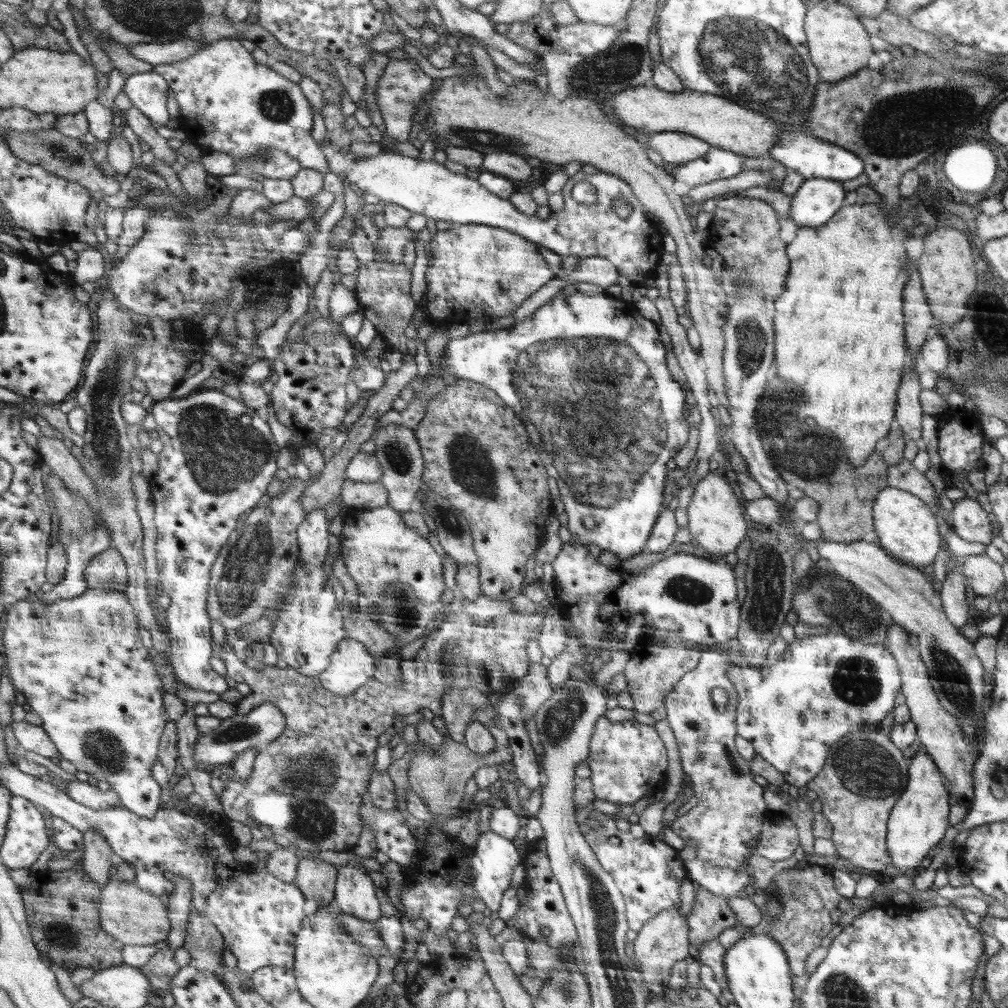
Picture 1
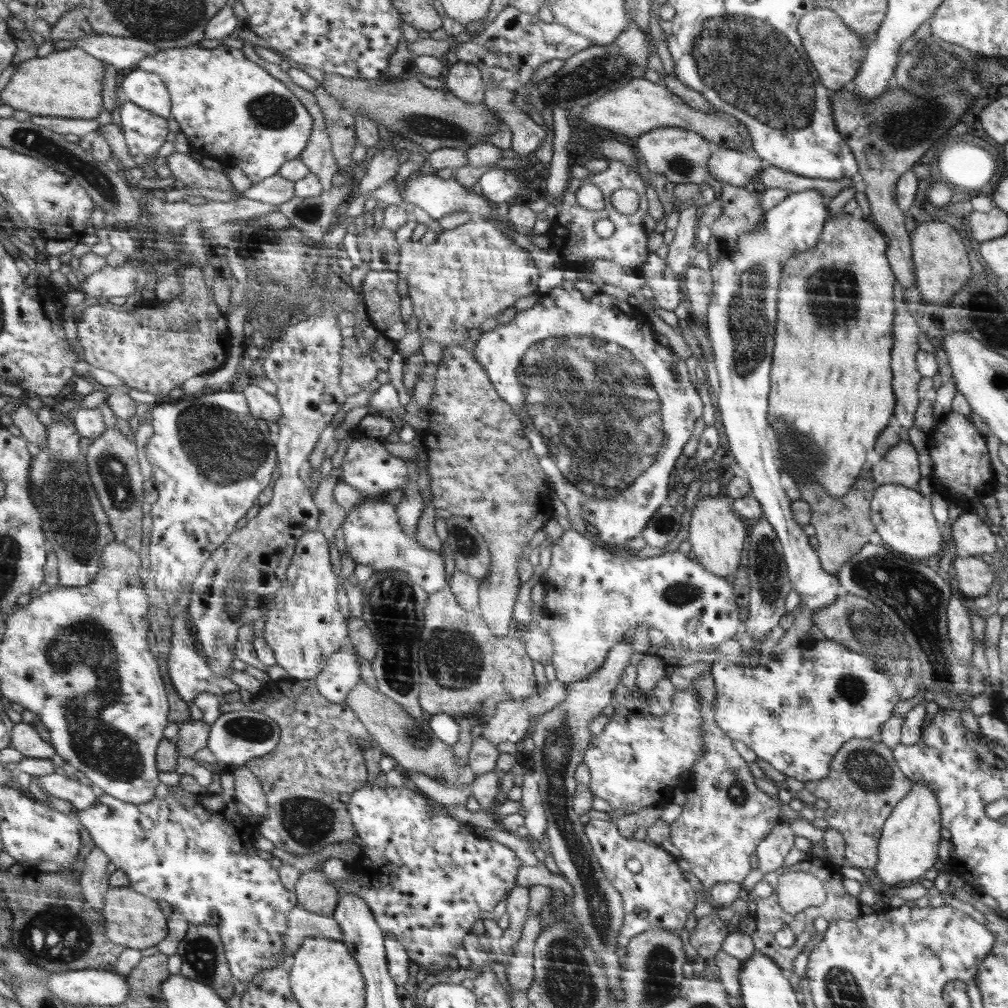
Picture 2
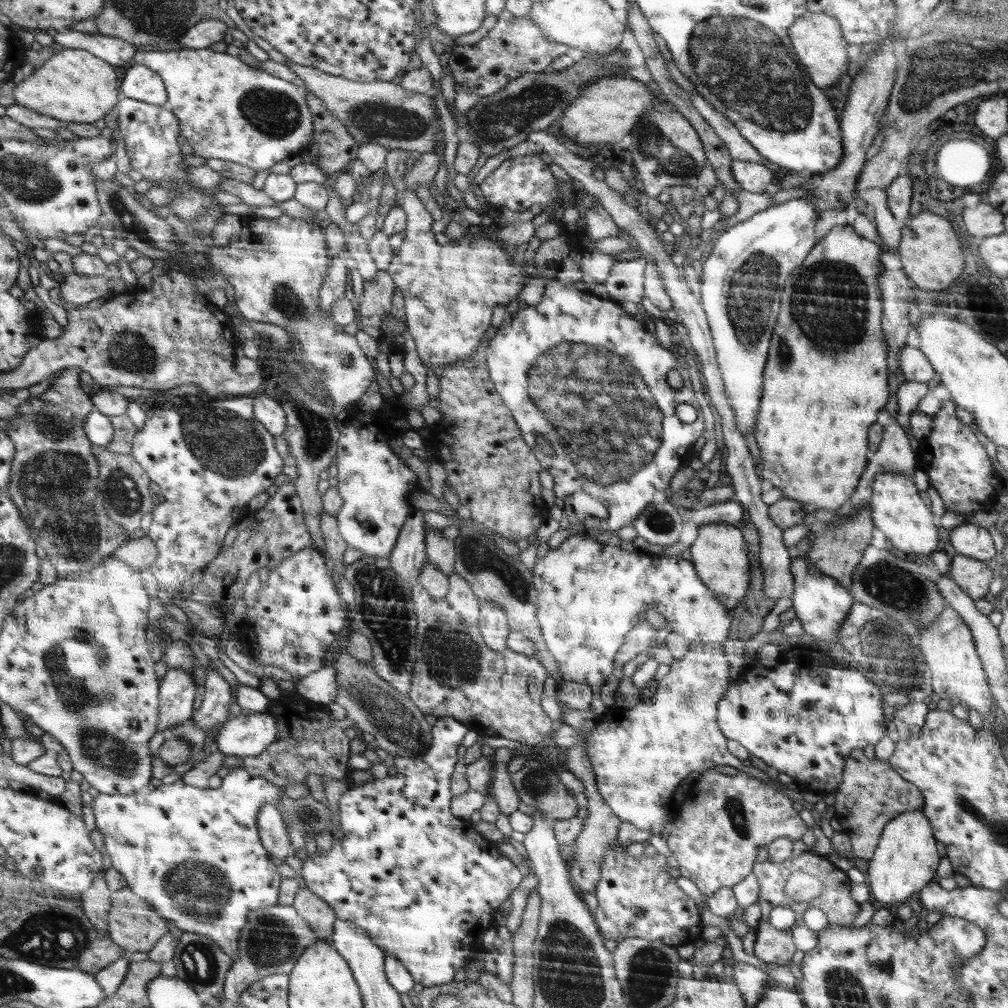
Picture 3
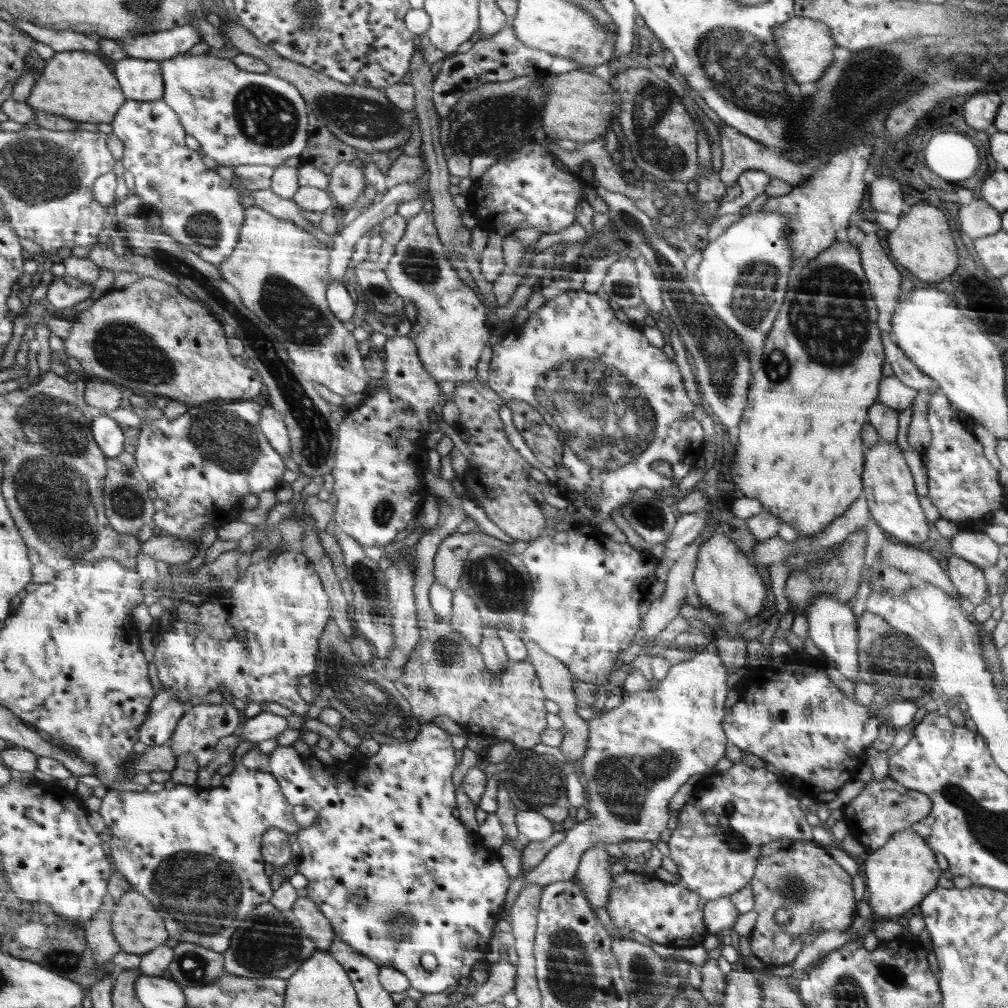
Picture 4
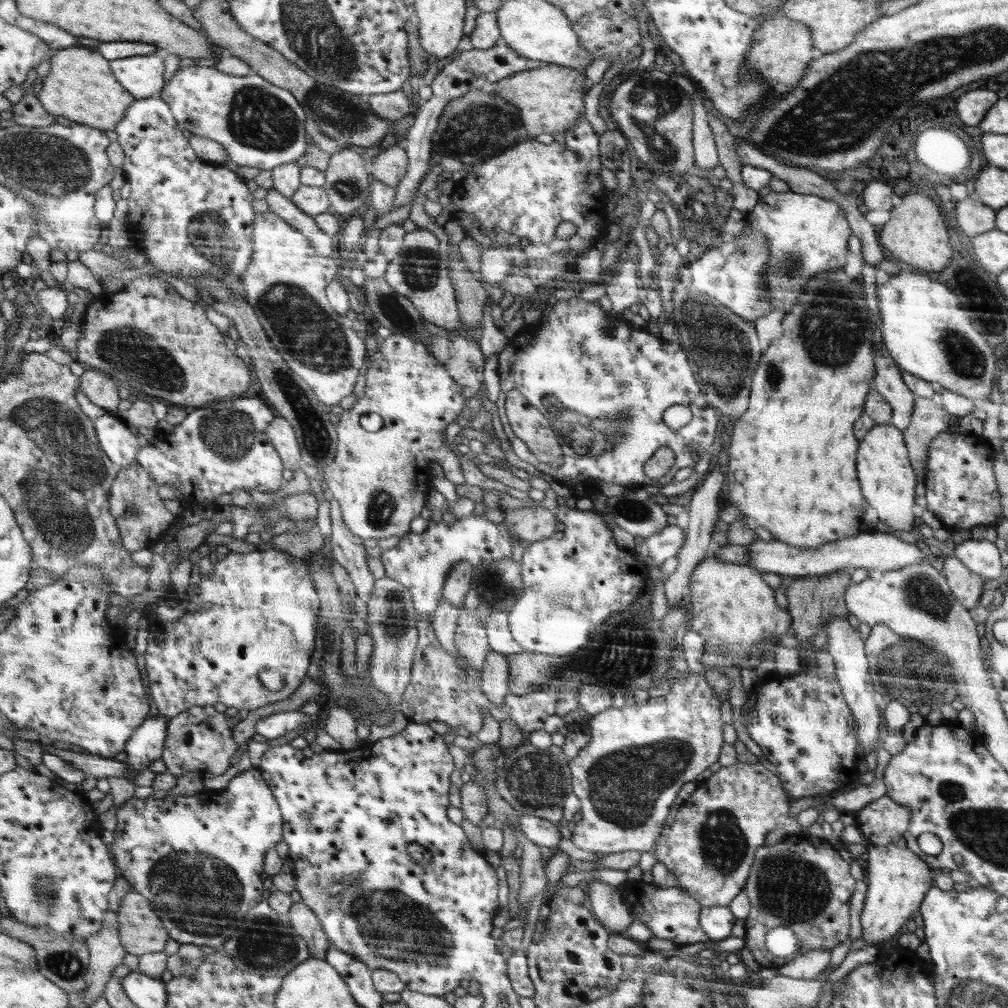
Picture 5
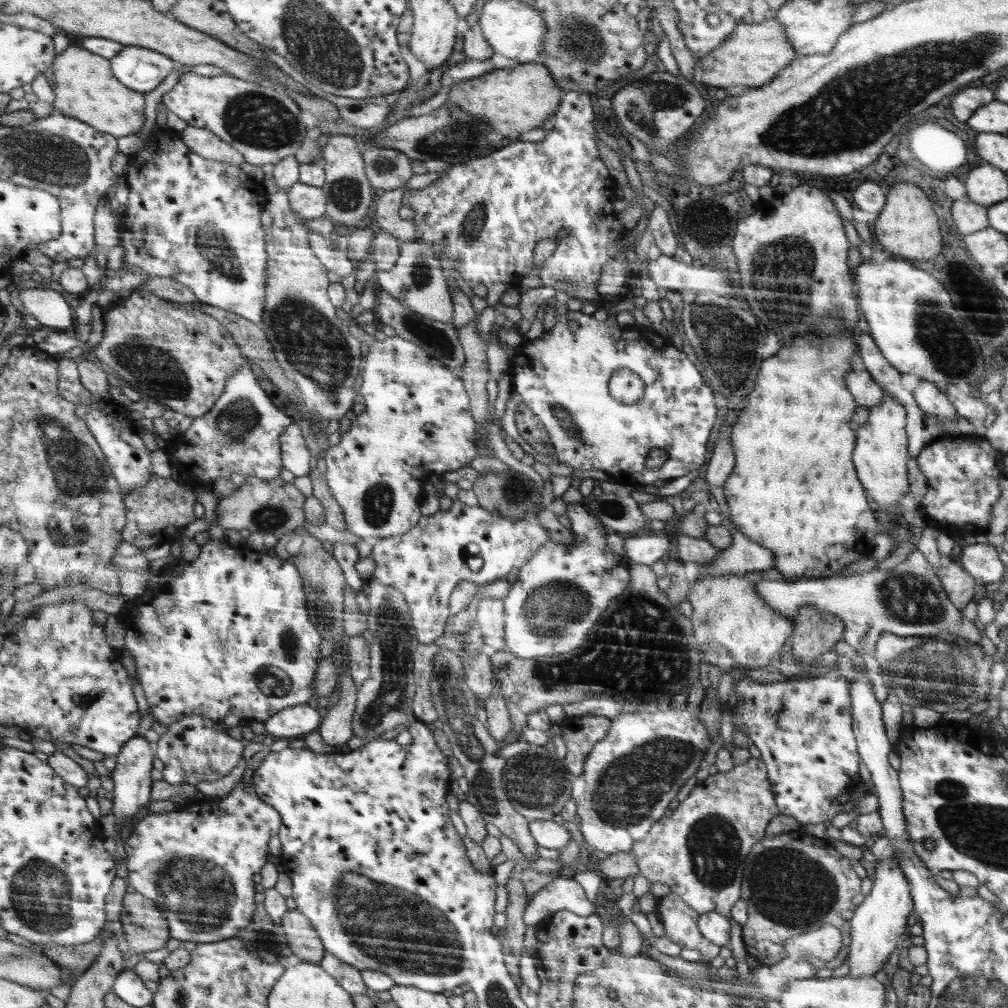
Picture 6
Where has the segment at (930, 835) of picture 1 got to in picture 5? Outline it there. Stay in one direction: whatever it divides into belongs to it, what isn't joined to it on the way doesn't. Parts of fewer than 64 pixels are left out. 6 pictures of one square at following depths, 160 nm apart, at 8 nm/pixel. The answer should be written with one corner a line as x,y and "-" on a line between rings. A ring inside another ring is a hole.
902,838
897,840
897,843
886,846
869,846
867,852
869,859
865,881
868,885
865,906
860,917
860,938
867,943
866,947
874,947
892,938
900,930
900,926
904,926
910,914
918,910
932,886
932,874
930,865
908,848

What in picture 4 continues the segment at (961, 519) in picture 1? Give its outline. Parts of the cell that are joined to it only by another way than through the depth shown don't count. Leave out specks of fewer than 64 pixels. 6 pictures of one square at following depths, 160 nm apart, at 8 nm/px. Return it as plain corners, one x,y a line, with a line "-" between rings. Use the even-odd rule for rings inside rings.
960,531
951,538
950,546
954,555
974,563
982,570
994,566
998,560
998,544
982,534
982,531

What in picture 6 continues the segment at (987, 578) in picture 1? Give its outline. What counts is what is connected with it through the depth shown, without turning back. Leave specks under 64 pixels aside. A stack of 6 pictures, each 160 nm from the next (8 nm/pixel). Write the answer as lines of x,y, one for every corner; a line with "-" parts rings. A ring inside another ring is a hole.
948,560
937,569
938,580
945,588
946,596
958,608
964,608
974,597
974,577
968,574
957,560

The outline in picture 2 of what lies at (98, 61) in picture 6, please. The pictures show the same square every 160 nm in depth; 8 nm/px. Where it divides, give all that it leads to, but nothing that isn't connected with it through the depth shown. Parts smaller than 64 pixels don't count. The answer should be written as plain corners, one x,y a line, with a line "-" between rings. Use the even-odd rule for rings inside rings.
72,46
69,50
54,51
46,58
37,56
16,67
17,71
1,92
1,103
12,106
17,111
30,112
34,116
96,119
105,110
104,76
106,76
106,68
104,68
104,63
102,59
76,46

